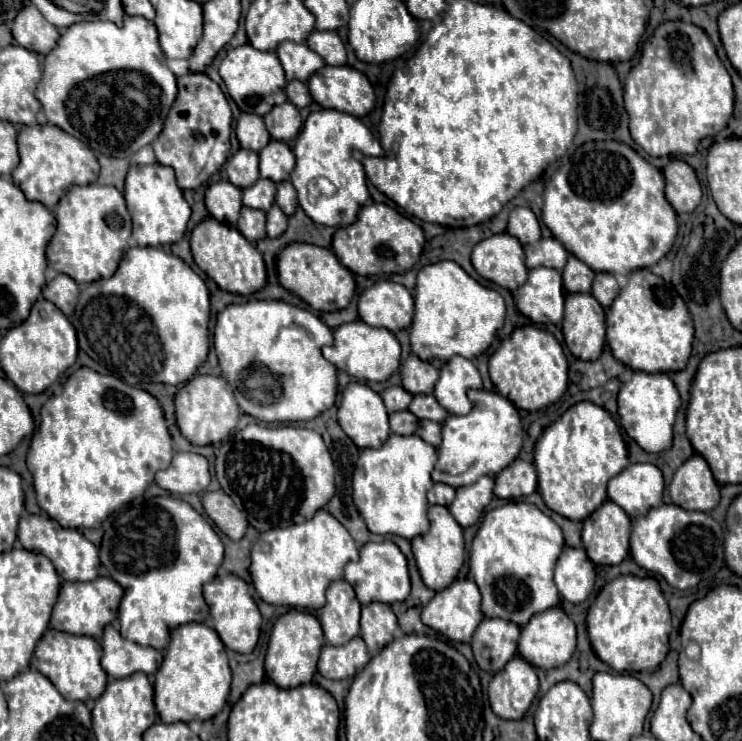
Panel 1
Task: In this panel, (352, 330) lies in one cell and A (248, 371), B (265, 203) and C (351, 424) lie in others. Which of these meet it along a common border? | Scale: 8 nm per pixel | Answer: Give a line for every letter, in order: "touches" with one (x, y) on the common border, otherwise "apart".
A: touches (324, 356)
B: apart
C: touches (360, 380)

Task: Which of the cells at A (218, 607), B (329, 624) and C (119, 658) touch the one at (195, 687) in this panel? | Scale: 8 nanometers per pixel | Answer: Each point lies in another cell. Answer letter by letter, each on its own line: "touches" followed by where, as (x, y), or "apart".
A: touches (218, 635)
B: apart
C: touches (160, 664)

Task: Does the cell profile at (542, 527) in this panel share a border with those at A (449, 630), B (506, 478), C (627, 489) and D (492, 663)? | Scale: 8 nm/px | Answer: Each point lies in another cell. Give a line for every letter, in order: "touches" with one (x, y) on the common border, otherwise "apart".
A: touches (480, 594)
B: touches (514, 499)
C: apart
D: touches (504, 618)

